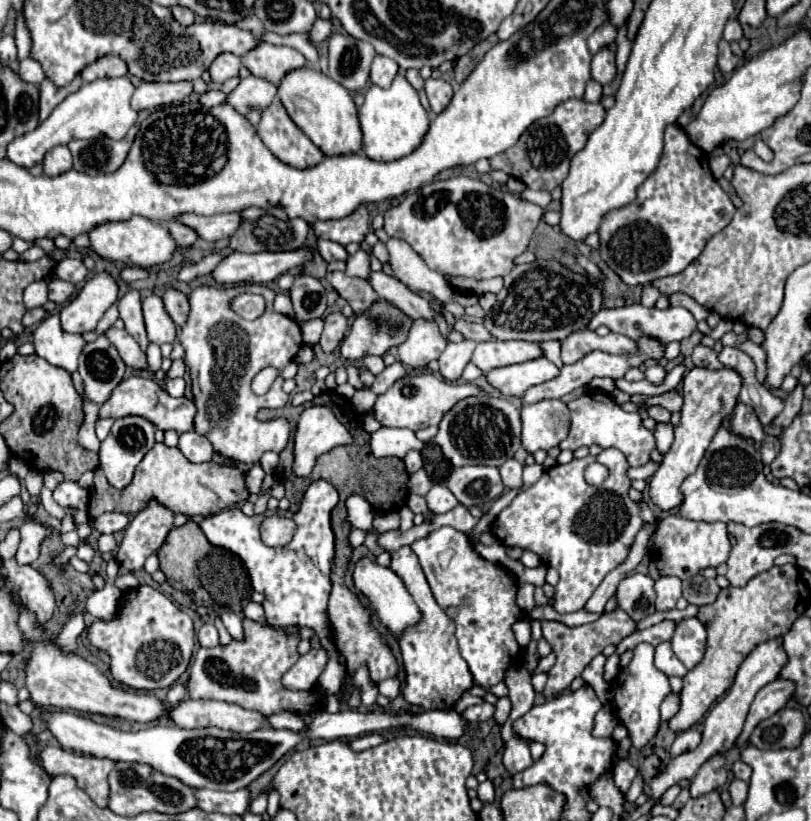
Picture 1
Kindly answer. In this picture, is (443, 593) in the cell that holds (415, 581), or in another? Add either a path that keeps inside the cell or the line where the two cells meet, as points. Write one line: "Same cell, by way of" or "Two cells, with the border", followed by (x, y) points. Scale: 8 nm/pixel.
Two cells, with the border (410, 546), (410, 549), (414, 551), (422, 566), (436, 603), (444, 609), (448, 617), (451, 617), (456, 624), (455, 634), (459, 646)

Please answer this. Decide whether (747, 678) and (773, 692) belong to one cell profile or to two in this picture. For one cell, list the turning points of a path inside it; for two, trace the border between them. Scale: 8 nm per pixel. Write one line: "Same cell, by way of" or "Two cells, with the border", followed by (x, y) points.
Two cells, with the border (733, 747), (736, 739), (738, 739), (742, 732), (750, 705), (756, 693), (764, 685), (768, 685), (768, 683), (778, 678)

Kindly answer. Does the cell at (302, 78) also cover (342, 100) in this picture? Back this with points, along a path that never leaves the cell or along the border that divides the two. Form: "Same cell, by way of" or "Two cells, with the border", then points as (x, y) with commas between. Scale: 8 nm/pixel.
Same cell, by way of (323, 86)

